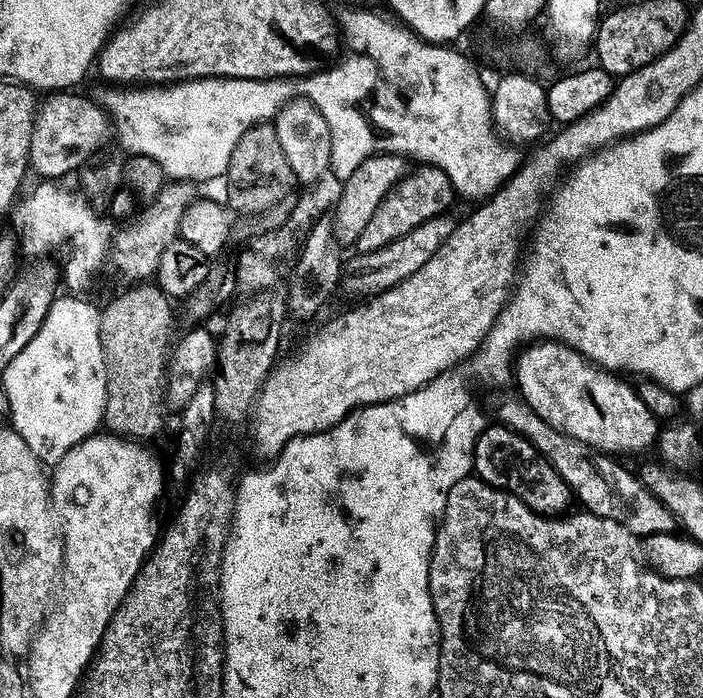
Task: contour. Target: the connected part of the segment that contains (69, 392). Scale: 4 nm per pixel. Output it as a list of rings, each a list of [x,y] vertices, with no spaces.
[[[84,298],[70,299],[74,300],[57,299],[34,342],[30,342],[14,362],[10,362],[2,378],[4,392],[8,395],[8,408],[12,411],[11,427],[26,438],[30,450],[34,450],[34,454],[38,454],[48,466],[59,464],[70,450],[74,450],[74,446],[101,431],[108,405],[109,374],[102,350],[101,309],[87,304],[82,300]]]

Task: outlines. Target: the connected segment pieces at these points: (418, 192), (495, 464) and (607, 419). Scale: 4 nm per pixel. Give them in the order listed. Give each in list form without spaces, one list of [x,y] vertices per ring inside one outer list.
[[[435,166],[417,168],[420,168],[417,172],[415,170],[409,171],[404,180],[393,189],[379,206],[373,221],[363,231],[359,240],[358,248],[361,248],[361,253],[367,254],[382,250],[386,246],[390,246],[390,242],[418,230],[418,226],[445,215],[451,209],[448,207],[451,206],[452,200],[457,199],[457,194],[448,175]]]
[[[489,426],[476,443],[475,475],[503,492],[518,497],[542,516],[559,517],[568,504],[570,489],[551,461],[534,457],[533,445],[526,437],[505,426]]]
[[[536,342],[531,346],[525,347],[519,353],[514,365],[514,380],[517,385],[520,383],[521,394],[519,393],[519,395],[522,397],[523,402],[536,412],[538,418],[542,418],[542,421],[549,423],[554,430],[560,431],[572,439],[577,439],[578,442],[585,443],[586,446],[596,449],[597,452],[605,453],[613,458],[624,458],[622,456],[636,456],[639,452],[648,452],[651,448],[653,451],[657,447],[662,431],[662,424],[661,421],[657,420],[656,415],[646,406],[646,402],[642,402],[639,391],[635,387],[631,388],[624,381],[627,379],[621,378],[617,373],[607,371],[593,364],[591,360],[586,359],[583,354],[577,352],[575,348],[568,348],[564,344],[557,344],[555,342]]]

